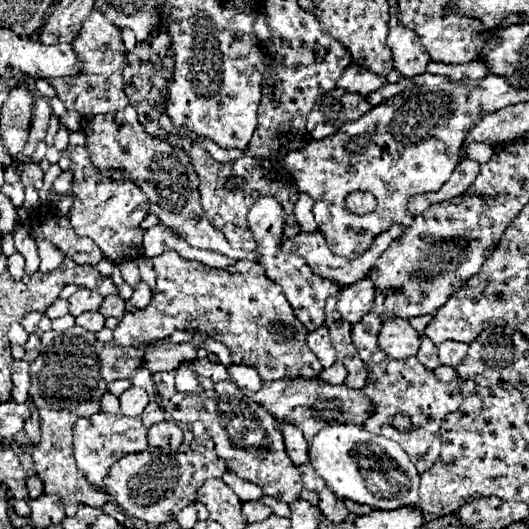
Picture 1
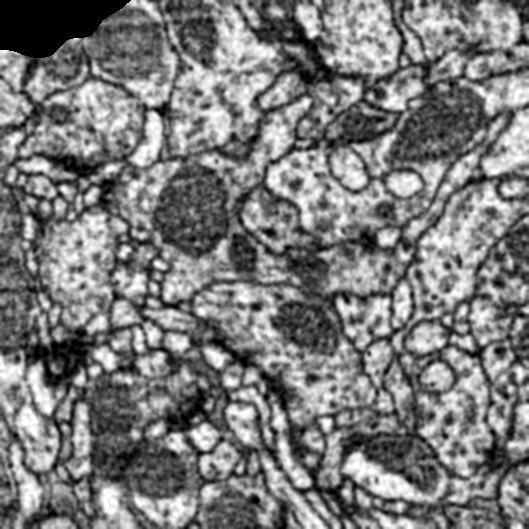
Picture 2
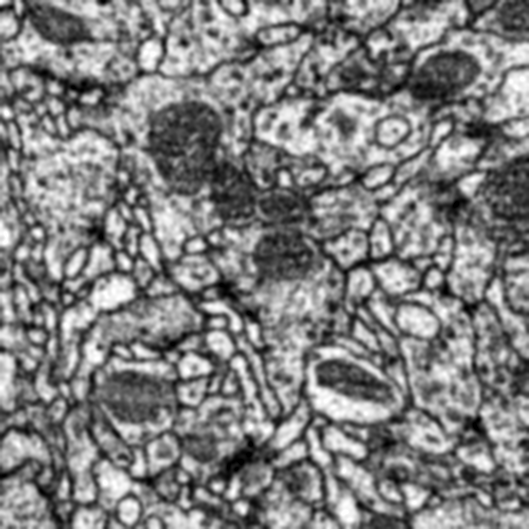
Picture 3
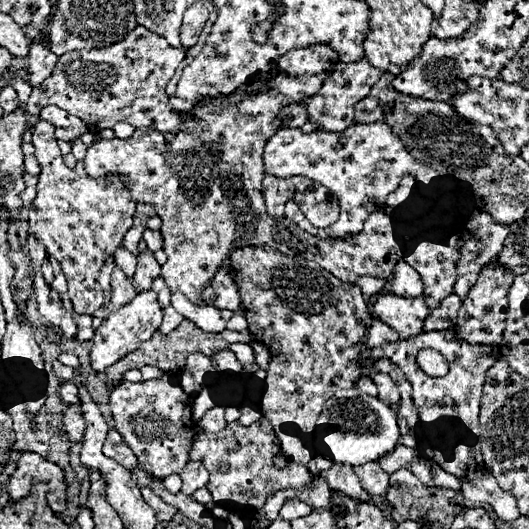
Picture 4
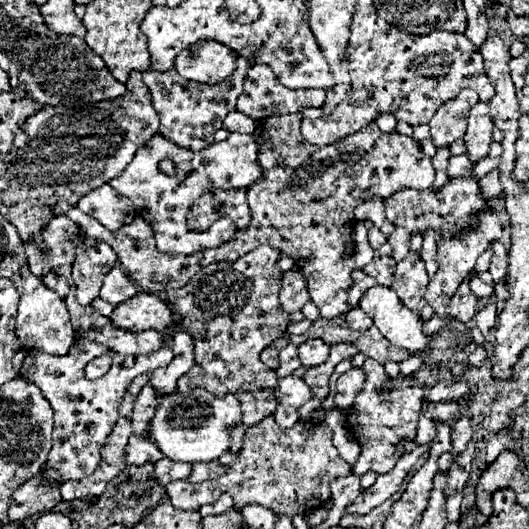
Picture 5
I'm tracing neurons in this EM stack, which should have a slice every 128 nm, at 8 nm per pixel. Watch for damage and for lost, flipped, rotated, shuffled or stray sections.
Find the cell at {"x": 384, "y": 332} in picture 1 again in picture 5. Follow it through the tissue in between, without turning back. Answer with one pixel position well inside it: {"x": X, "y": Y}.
{"x": 143, "y": 313}

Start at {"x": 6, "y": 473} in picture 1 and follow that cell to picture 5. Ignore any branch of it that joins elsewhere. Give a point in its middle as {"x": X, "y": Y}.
{"x": 506, "y": 473}

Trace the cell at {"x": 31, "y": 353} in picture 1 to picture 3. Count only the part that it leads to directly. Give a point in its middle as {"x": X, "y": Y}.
{"x": 37, "y": 334}

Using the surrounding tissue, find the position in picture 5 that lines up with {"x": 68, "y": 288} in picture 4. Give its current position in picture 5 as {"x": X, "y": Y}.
{"x": 462, "y": 281}

